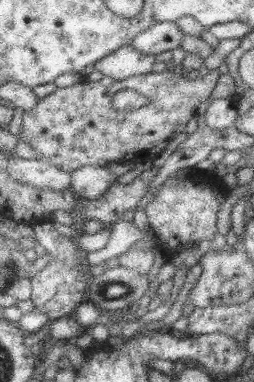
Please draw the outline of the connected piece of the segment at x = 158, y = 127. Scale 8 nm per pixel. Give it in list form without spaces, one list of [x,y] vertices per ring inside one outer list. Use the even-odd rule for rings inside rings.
[[[164,70],[161,73],[130,76],[122,81],[113,81],[109,86],[104,86],[98,81],[81,79],[74,85],[56,88],[52,93],[40,98],[30,109],[24,110],[17,137],[30,145],[38,157],[48,160],[60,171],[69,174],[83,165],[105,166],[112,161],[133,161],[138,155],[152,159],[167,148],[174,136],[185,136],[186,122],[193,117],[195,107],[210,97],[221,70],[210,70],[204,76],[197,74],[195,79],[188,78],[186,74],[182,77],[176,76]],[[119,89],[134,89],[147,97],[149,102],[136,110],[121,111],[111,108],[110,99]]]

